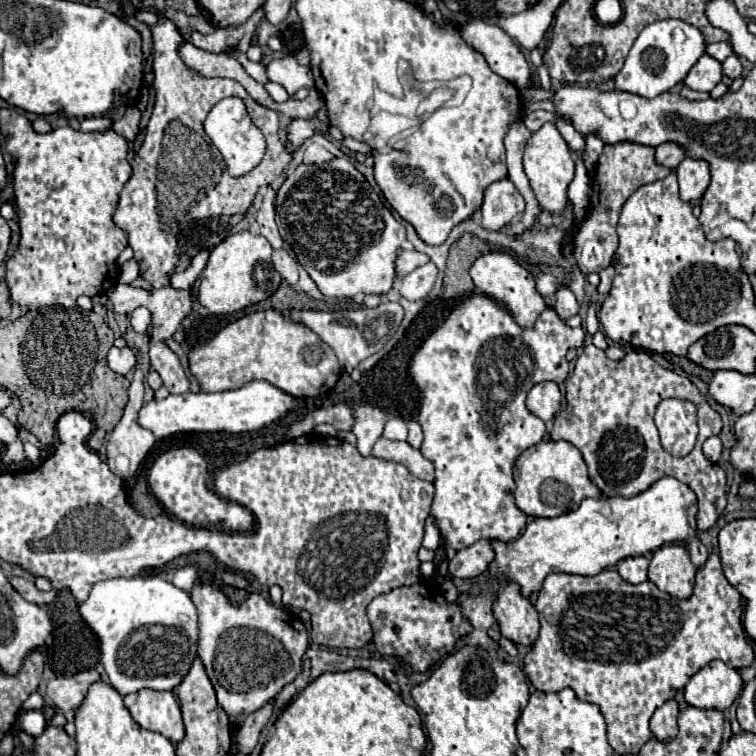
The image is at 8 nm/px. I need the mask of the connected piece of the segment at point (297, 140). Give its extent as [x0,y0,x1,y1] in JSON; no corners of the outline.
[287,118,319,146]

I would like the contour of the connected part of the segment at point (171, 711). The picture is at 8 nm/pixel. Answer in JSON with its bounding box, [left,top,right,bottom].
[123,690,185,744]

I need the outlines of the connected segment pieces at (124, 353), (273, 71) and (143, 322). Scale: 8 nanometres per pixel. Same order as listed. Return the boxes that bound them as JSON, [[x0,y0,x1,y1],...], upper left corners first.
[[107,346,135,376],[267,56,313,98],[129,308,151,334]]

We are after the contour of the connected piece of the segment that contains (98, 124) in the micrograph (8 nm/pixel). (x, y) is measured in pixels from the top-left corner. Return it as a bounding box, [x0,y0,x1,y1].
[81,118,113,132]

